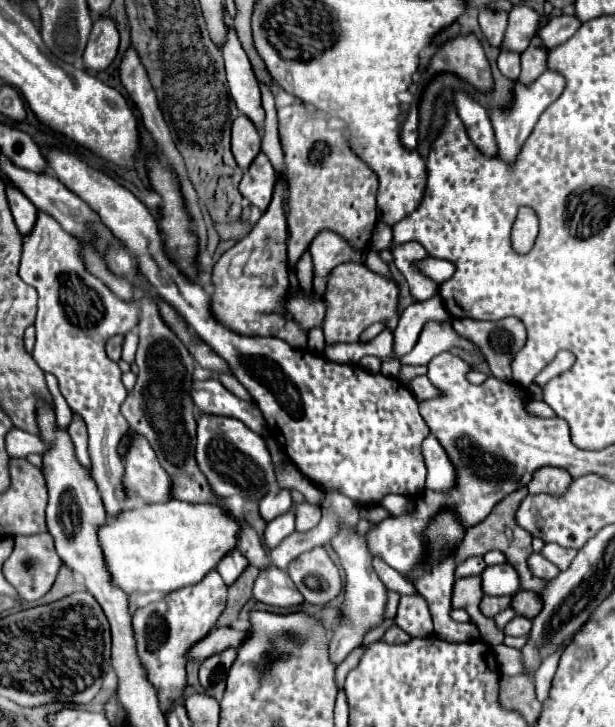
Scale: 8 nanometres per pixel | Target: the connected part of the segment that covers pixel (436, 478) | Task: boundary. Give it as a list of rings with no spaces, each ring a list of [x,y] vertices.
[[[427,436],[423,442],[423,458],[427,464],[427,488],[451,492],[451,488],[455,488],[455,466],[435,436]]]

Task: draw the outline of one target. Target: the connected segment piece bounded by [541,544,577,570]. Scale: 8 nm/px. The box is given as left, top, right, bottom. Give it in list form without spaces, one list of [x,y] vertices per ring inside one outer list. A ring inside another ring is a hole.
[[[545,544],[545,548],[541,550],[541,554],[547,558],[547,560],[551,560],[551,562],[555,562],[557,566],[559,566],[559,570],[563,570],[563,568],[567,568],[569,564],[571,564],[571,560],[575,558],[575,550],[565,550],[565,548],[561,548],[561,546],[557,546],[557,544]]]

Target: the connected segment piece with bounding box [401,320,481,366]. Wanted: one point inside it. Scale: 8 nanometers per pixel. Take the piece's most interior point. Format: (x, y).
(436, 337)

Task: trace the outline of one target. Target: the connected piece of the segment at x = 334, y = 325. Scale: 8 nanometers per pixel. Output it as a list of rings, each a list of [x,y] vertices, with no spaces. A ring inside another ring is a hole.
[[[339,264],[333,268],[331,278],[327,282],[327,316],[323,334],[327,344],[339,342],[355,342],[359,340],[361,332],[375,322],[393,328],[397,322],[397,286],[393,280],[369,270],[363,264]],[[357,326],[357,328],[353,328]]]

